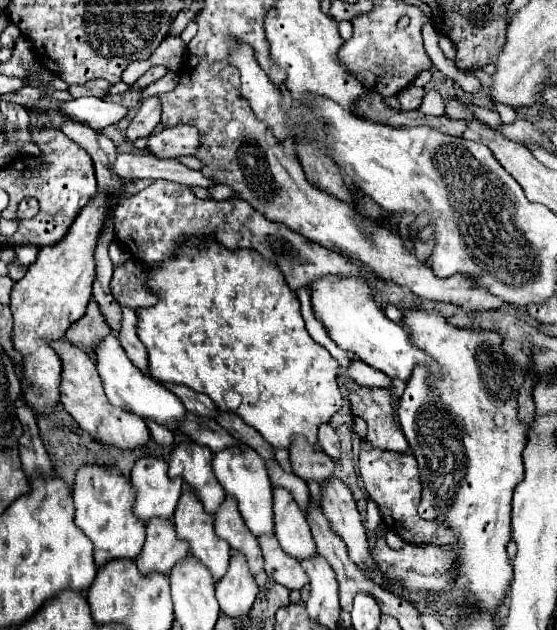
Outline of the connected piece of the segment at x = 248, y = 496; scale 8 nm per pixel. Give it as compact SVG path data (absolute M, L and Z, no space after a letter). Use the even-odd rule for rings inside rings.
M238 444L228 450L220 450L212 460L214 476L224 488L228 496L234 496L238 502L238 510L244 518L244 524L254 536L272 536L274 534L274 512L272 512L272 486L266 474L266 466L262 458L248 446Z

